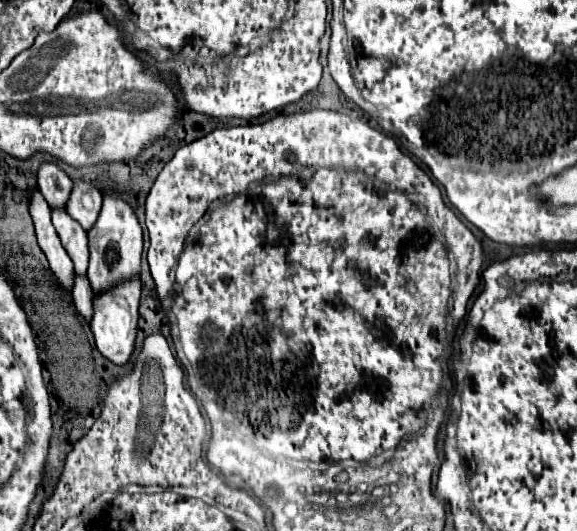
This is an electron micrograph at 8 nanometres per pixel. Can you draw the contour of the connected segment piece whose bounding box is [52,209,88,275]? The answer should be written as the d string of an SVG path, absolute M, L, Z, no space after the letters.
M64 209L52 211L52 223L56 227L56 233L58 233L66 253L74 261L74 269L78 273L86 275L86 269L88 269L88 235L86 235L86 231L82 231L82 227L72 217L68 217Z

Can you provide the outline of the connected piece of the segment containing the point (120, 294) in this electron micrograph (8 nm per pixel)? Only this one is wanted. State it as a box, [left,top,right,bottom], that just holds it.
[92,281,140,365]

